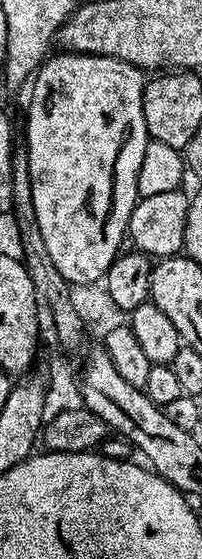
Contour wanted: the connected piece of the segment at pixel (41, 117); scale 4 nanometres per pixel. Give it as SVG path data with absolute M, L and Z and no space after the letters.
M59 51L59 54L48 56L39 67L30 82L31 102L25 109L27 118L26 139L29 157L29 175L32 181L33 207L36 208L36 219L41 236L45 239L46 250L53 259L53 266L64 276L69 285L90 283L101 276L107 275L110 265L121 253L122 241L128 236L127 224L133 215L133 207L139 200L137 191L137 171L141 171L141 159L145 159L145 147L148 143L145 115L143 114L143 87L145 84L144 70L127 61L116 57L102 57L88 53L69 53Z

